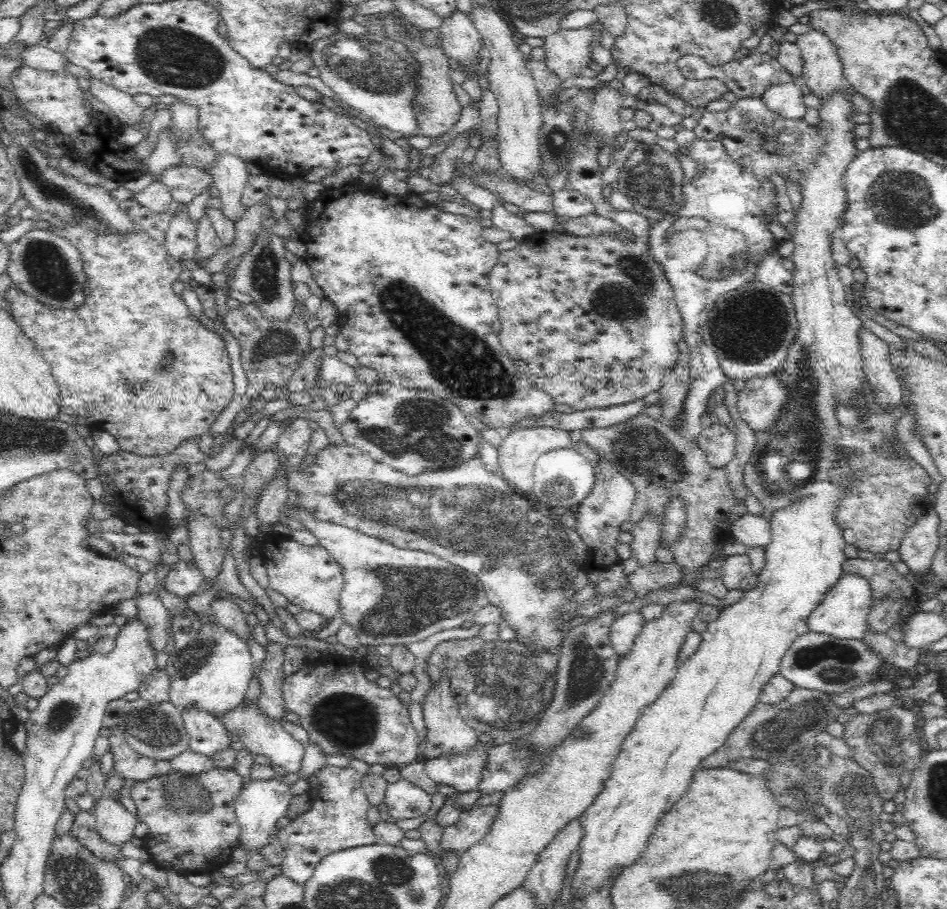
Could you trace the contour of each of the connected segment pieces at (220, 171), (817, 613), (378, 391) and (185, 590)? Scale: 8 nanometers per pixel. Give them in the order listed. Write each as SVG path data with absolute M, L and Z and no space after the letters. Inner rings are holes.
M231 154L217 156L216 164L211 168L213 186L218 189L222 217L230 223L236 223L246 214L247 208L242 201L242 193L250 174L246 162Z
M844 573L828 589L822 602L810 613L808 630L832 635L834 638L861 640L868 630L868 615L871 611L872 589L866 577L856 573Z
M382 377L378 382L368 386L368 392L349 412L347 420L339 427L345 442L367 453L373 461L391 466L406 476L419 476L424 472L444 470L460 462L468 462L477 456L481 435L453 402L440 398L431 392L394 386Z
M179 560L165 576L163 587L178 598L185 598L201 589L202 580L203 576L193 560Z

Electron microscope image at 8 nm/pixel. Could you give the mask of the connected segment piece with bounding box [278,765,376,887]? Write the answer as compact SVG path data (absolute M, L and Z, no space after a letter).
M327 765L314 774L318 788L309 788L310 809L297 816L278 834L278 843L284 849L284 859L279 865L281 874L304 887L322 858L346 848L368 846L376 843L373 828L369 827L367 814L369 802L362 787L362 775L352 768Z

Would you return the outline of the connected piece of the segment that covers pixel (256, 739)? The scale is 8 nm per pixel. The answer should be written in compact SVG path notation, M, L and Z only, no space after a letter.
M255 703L250 706L241 704L234 711L220 715L218 719L224 724L224 727L227 728L233 738L240 740L254 756L262 755L270 759L272 764L284 768L290 774L290 779L296 778L297 774L301 772L305 747L298 740L294 740L280 723L276 723L268 717L262 717L258 704Z

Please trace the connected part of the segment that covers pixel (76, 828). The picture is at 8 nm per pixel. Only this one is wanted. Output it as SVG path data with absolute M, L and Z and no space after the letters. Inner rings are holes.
M93 810L80 811L75 814L74 818L70 835L98 858L112 861L114 865L118 866L116 860L122 857L120 848L100 839L100 835L96 831L97 823Z

